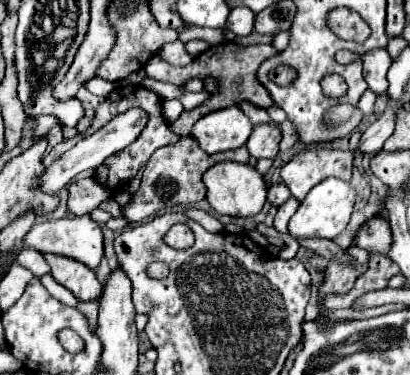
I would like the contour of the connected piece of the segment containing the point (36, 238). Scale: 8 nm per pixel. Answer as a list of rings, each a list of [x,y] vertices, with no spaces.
[[[79,215],[73,219],[53,219],[45,221],[41,225],[35,225],[25,235],[25,247],[33,247],[41,253],[53,253],[53,255],[65,255],[69,259],[77,259],[79,263],[87,265],[89,269],[95,269],[99,261],[103,259],[103,231],[101,227],[91,219],[91,215]]]

